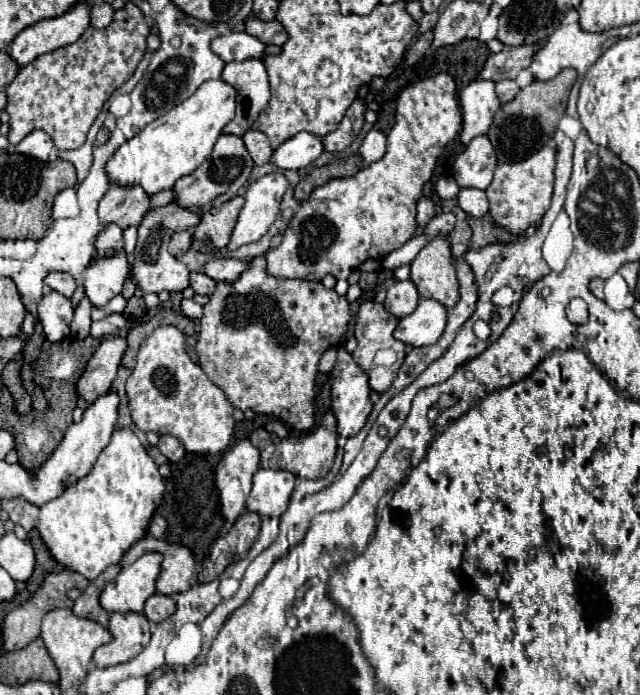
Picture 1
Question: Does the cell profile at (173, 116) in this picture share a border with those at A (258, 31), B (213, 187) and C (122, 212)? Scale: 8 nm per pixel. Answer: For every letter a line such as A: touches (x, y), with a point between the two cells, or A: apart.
A: apart
B: touches (199, 165)
C: touches (131, 187)

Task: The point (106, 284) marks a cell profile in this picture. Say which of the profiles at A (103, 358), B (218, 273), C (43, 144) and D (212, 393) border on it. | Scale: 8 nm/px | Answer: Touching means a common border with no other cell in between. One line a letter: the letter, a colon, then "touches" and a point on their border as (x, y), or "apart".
A: apart
B: apart
C: apart
D: apart

